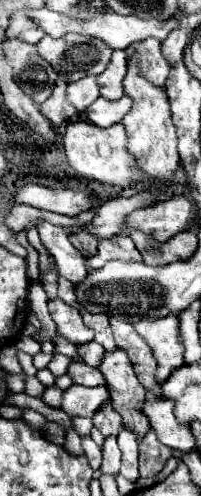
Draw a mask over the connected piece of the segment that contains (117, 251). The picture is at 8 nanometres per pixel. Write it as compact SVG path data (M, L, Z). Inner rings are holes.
M117 235L111 239L99 239L99 249L93 257L87 259L89 269L101 269L107 261L141 261L141 253L137 251L135 243L127 235Z

